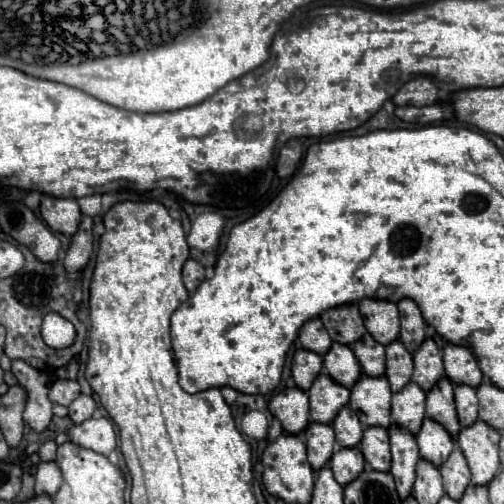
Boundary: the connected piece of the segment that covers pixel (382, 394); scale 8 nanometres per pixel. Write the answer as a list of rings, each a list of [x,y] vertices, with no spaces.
[[[362,375],[352,387],[348,405],[356,411],[364,427],[372,427],[372,425],[390,427],[392,425],[390,399],[392,399],[392,391],[384,375],[382,377]]]

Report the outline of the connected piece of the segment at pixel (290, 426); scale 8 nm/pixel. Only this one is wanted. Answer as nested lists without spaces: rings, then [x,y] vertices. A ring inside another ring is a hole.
[[[288,387],[272,397],[270,413],[280,419],[282,427],[296,435],[308,425],[308,395],[300,387]]]

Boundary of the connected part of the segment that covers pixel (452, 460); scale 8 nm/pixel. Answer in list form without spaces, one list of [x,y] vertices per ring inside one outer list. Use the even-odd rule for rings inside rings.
[[[454,447],[448,461],[440,467],[444,489],[452,499],[460,499],[464,489],[470,485],[470,469],[460,447]]]

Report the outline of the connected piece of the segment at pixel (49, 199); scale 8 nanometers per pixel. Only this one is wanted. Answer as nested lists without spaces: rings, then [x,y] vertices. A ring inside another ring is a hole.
[[[44,195],[40,203],[40,215],[52,231],[74,235],[80,221],[80,207],[76,199]]]

